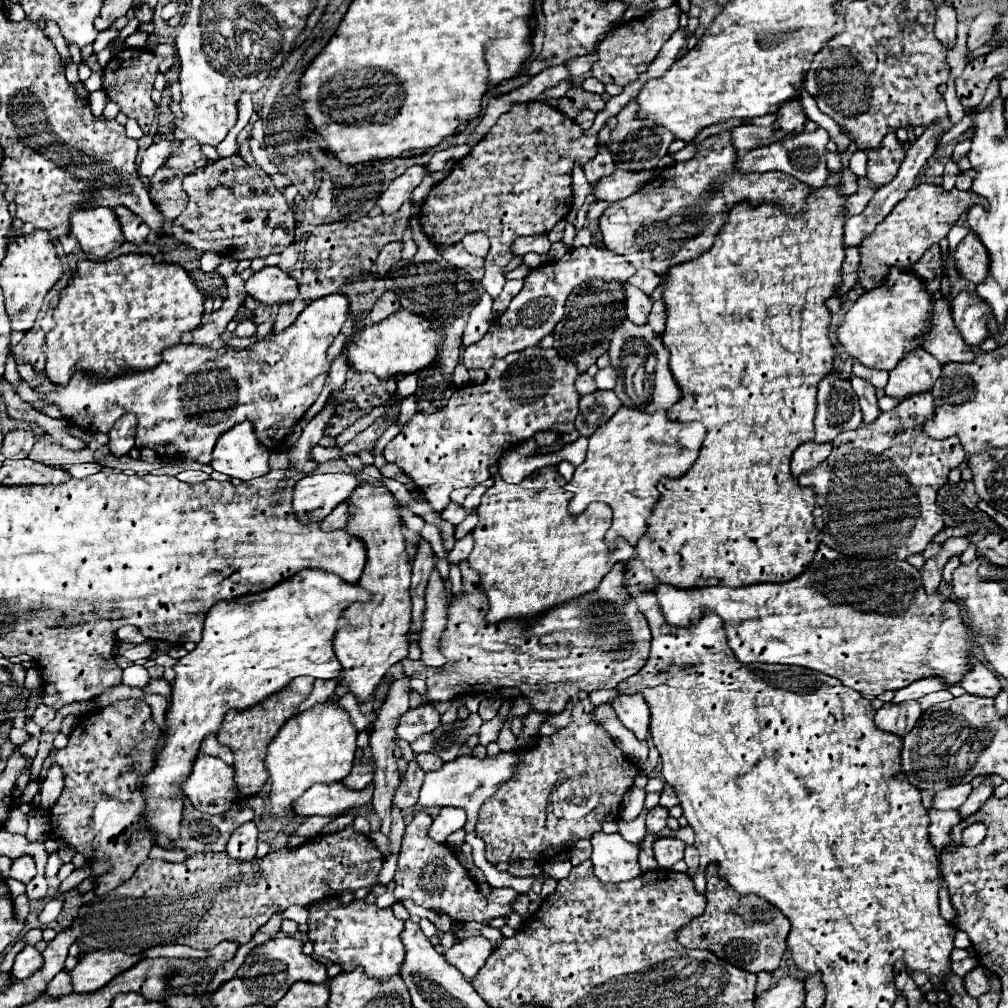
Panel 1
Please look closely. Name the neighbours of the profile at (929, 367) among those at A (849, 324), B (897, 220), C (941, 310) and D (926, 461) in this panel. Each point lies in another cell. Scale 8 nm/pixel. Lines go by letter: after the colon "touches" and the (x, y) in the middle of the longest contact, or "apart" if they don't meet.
A: touches (904, 357)
B: apart
C: touches (932, 355)
D: touches (915, 394)

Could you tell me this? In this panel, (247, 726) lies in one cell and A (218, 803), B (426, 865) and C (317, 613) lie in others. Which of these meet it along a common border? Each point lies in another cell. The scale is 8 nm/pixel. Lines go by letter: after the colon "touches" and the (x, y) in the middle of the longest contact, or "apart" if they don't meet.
A: touches (233, 777)
B: apart
C: touches (262, 699)

